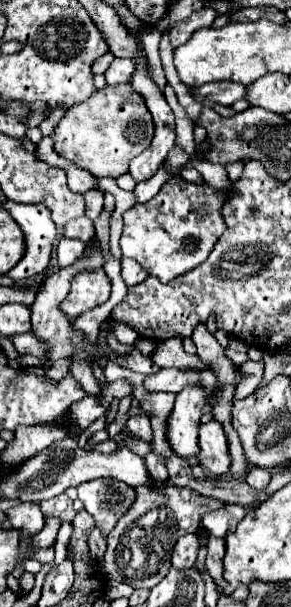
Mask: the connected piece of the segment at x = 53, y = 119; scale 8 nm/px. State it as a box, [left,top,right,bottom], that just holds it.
[39,106,68,137]

